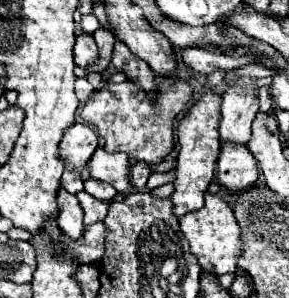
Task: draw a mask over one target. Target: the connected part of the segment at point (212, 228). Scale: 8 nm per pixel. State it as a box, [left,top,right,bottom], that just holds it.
[178,193,242,275]

